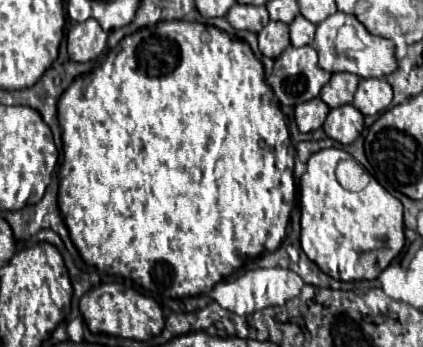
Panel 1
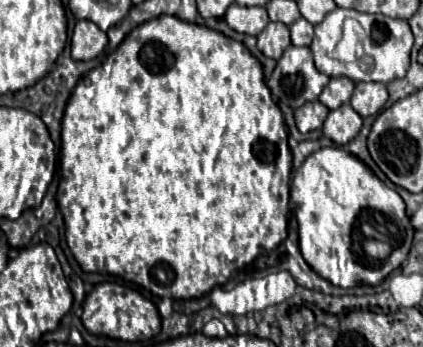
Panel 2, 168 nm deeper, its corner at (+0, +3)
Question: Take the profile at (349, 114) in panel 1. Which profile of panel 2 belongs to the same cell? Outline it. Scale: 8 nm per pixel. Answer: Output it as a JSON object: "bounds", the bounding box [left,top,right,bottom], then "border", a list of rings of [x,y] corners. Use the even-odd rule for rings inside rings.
{"bounds":[323,105,361,145],"border":[[[341,105],[335,111],[329,111],[323,123],[323,135],[337,145],[349,143],[361,129],[361,117],[351,105]]]}

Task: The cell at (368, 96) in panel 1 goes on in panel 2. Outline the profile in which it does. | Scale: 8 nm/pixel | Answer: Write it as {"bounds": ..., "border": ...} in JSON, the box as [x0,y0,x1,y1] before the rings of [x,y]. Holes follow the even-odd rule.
{"bounds":[351,83,387,115],"border":[[[357,83],[351,97],[351,107],[361,115],[377,115],[387,103],[387,89],[383,83]]]}

